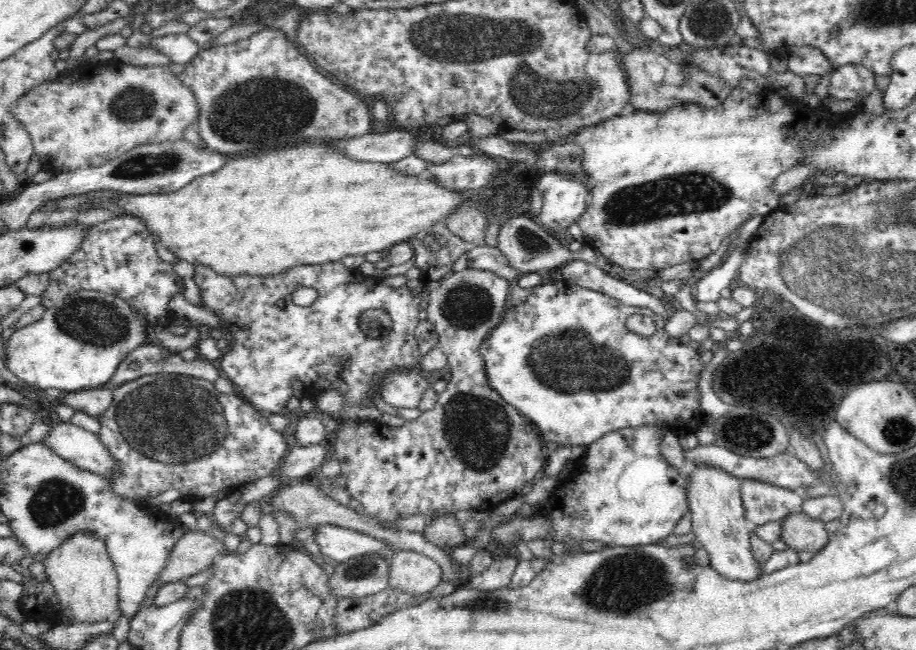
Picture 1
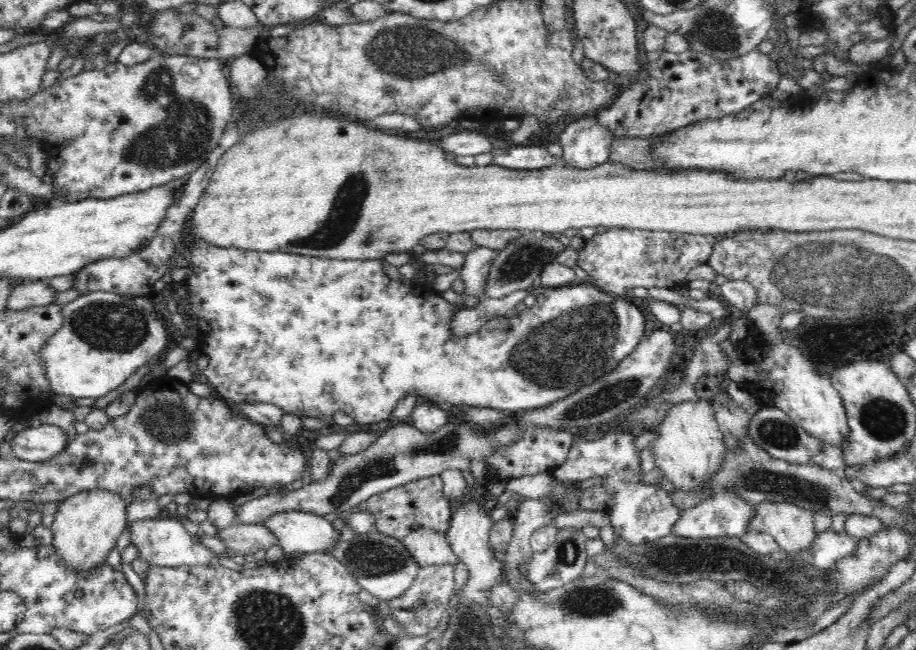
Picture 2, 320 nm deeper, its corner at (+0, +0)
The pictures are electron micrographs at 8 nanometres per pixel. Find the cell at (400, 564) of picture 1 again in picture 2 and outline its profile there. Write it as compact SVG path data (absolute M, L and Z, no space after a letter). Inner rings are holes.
M419 528L402 540L421 568L434 564L457 564L458 557L449 548L447 537L432 529Z

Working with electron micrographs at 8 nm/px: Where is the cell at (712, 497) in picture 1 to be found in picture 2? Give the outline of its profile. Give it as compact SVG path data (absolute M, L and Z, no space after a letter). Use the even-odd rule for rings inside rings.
M700 397L698 402L690 399L675 404L656 429L657 438L649 444L649 450L661 474L686 493L703 489L721 467L726 450L724 433L716 423L713 401Z

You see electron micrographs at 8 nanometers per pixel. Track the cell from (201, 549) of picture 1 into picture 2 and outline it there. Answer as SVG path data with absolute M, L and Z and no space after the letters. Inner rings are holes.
M234 522L228 528L220 530L218 536L224 541L226 550L222 555L216 555L216 560L223 556L228 558L230 554L256 554L260 550L279 546L276 536L263 523L242 524Z

